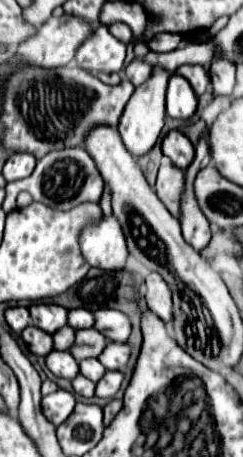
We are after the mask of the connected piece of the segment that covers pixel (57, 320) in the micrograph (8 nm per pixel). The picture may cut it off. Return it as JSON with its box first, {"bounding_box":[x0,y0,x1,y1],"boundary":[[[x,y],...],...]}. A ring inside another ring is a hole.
{"bounding_box":[28,303,68,335],"boundary":[[[32,303],[28,307],[28,311],[30,311],[30,317],[32,317],[32,323],[38,329],[50,333],[50,335],[54,331],[58,331],[60,327],[66,325],[68,311],[64,307],[60,307],[60,305],[52,305],[52,303]]]}

